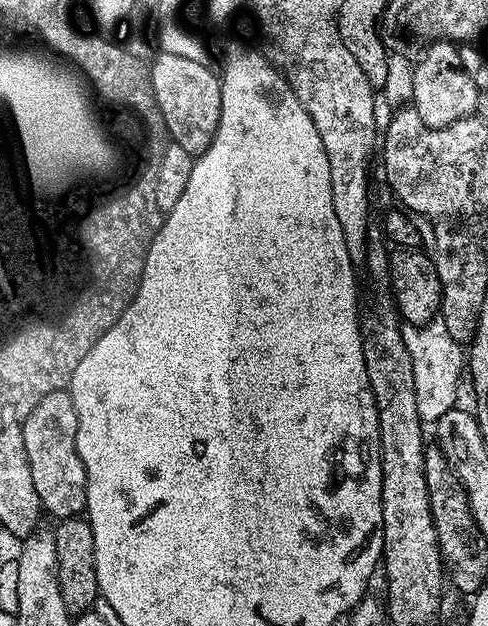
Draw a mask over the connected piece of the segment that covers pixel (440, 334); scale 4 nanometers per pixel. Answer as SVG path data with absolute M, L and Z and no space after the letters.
M433 321L423 326L403 324L401 333L414 368L415 400L423 424L434 425L442 415L457 406L458 381L462 371L463 346L446 332L443 324Z

